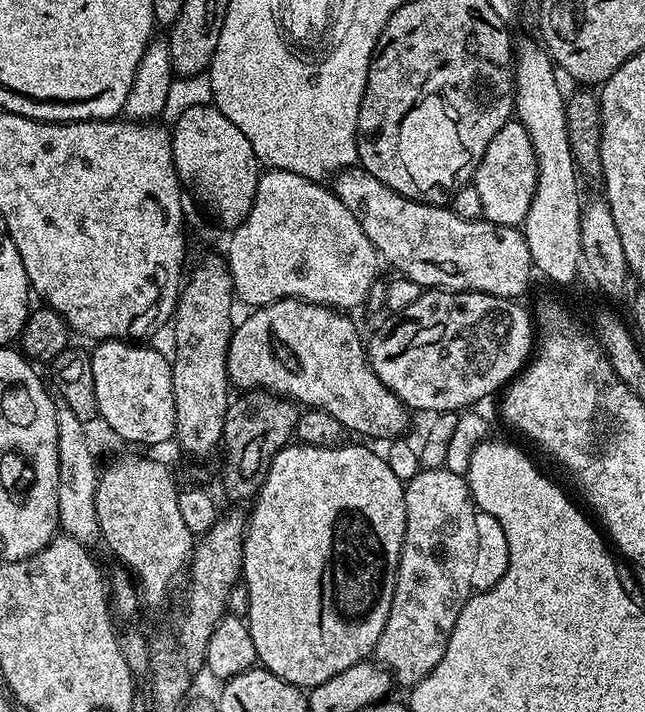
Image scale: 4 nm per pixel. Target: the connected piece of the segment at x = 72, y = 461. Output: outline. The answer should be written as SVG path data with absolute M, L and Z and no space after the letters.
M60 406L56 409L58 418L58 514L59 527L63 535L73 536L79 544L91 545L91 540L101 539L96 491L100 472L96 468L96 456L88 445L88 432L85 421L74 414L74 410Z

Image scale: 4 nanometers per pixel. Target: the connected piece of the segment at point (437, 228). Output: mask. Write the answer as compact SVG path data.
M353 166L345 168L334 180L334 191L346 210L358 218L366 238L397 268L401 277L418 282L424 290L447 290L450 292L485 292L491 296L520 298L534 277L532 255L524 241L523 231L510 224L491 224L489 220L458 218L451 207L439 208L436 204L423 204L420 198L403 196L386 182L378 182L366 169Z

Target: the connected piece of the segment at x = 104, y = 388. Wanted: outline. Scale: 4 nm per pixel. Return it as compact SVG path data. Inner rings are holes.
M105 340L91 349L99 419L132 444L164 444L176 434L172 366L167 355L139 343Z

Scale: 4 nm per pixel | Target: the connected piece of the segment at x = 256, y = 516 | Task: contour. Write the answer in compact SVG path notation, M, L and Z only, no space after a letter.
M292 442L281 448L263 473L262 483L254 496L256 505L252 508L252 517L249 515L246 520L242 583L250 590L250 610L246 619L250 638L254 638L256 659L275 676L296 685L301 690L316 688L334 674L340 674L342 670L354 664L367 661L376 651L378 638L382 638L382 630L386 626L390 606L394 602L396 571L406 534L405 481L399 480L394 470L390 470L383 455L379 456L378 453L371 452L360 444L348 443L319 448L313 444Z

